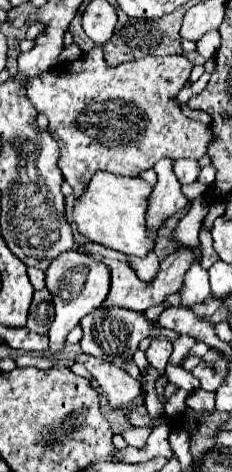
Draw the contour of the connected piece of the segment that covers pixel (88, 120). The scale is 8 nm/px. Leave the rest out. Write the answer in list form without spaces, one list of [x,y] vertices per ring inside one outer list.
[[[87,52],[75,62],[61,62],[39,76],[27,78],[27,98],[37,112],[49,118],[49,134],[59,144],[57,166],[63,172],[63,178],[73,186],[75,196],[85,190],[87,180],[91,180],[93,172],[97,170],[139,176],[143,170],[153,168],[161,158],[199,160],[205,154],[207,142],[213,138],[209,136],[209,126],[187,118],[171,100],[189,80],[191,68],[193,64],[185,56],[147,56],[125,62],[117,68],[107,68],[101,52]]]

